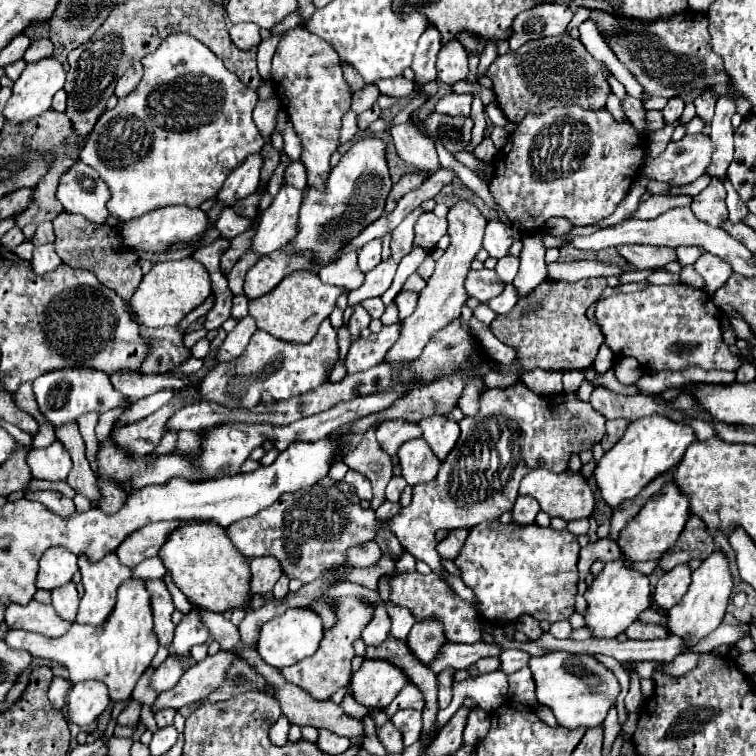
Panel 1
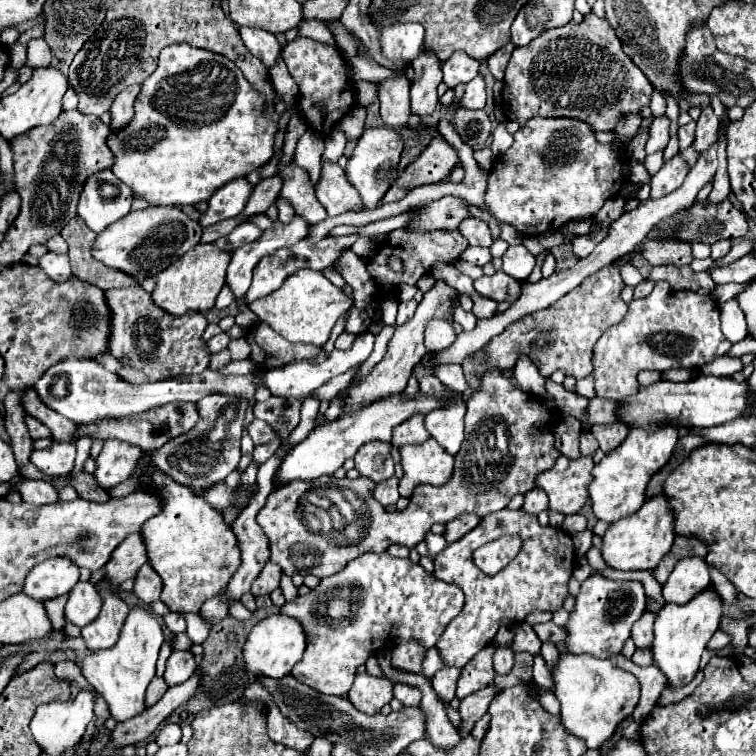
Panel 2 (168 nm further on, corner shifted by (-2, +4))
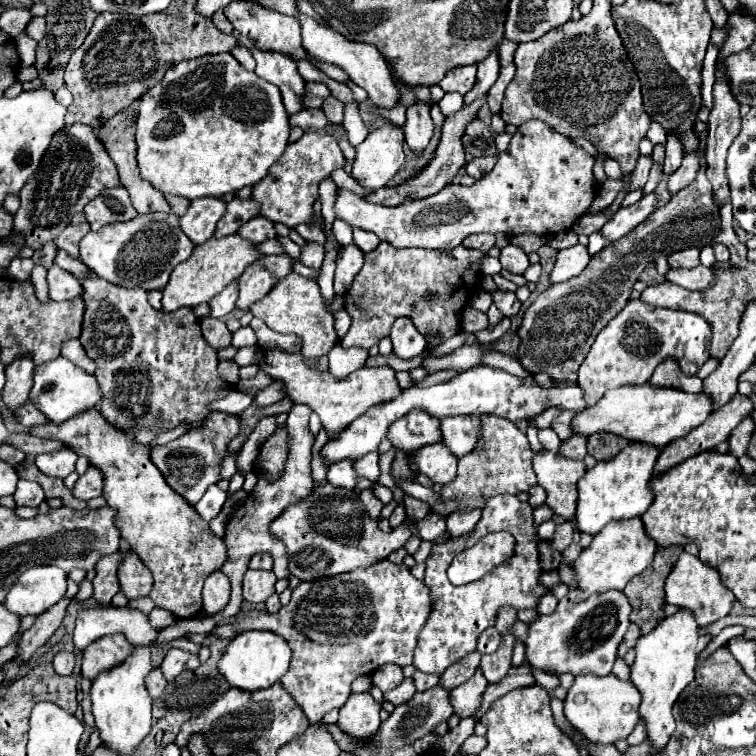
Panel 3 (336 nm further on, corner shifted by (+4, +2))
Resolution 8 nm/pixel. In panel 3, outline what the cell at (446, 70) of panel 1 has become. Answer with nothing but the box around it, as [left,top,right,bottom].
[440,66,476,92]

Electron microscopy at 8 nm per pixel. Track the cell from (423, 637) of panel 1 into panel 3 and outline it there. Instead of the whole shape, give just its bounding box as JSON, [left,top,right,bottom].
[372,664,404,692]

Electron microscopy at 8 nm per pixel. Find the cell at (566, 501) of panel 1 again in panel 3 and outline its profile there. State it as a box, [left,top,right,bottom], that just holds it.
[534,450,586,520]

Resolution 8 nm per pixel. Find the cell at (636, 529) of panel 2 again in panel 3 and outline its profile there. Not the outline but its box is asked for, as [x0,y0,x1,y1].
[574,518,658,598]

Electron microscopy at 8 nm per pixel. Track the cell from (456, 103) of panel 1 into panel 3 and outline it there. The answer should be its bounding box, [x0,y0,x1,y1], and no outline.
[464,52,500,104]

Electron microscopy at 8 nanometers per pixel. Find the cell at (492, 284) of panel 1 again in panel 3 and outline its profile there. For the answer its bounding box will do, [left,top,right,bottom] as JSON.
[490,288,520,316]

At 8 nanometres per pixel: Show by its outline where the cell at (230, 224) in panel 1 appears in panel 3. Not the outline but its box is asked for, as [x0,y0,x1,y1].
[277,236,301,261]

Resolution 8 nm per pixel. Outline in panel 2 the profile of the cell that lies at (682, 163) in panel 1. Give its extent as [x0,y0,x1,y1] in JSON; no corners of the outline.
[650,156,688,198]

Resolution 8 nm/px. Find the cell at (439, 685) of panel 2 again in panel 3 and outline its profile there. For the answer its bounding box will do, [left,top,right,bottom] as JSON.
[440,652,480,688]

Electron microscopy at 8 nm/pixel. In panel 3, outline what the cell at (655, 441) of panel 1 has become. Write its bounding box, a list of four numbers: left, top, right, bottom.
[576,442,660,536]

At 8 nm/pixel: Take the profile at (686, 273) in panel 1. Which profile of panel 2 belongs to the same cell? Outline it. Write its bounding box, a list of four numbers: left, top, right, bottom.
[714,240,754,266]

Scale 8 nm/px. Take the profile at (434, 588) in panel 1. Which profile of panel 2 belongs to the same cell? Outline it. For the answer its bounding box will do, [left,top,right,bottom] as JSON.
[280,552,464,696]

